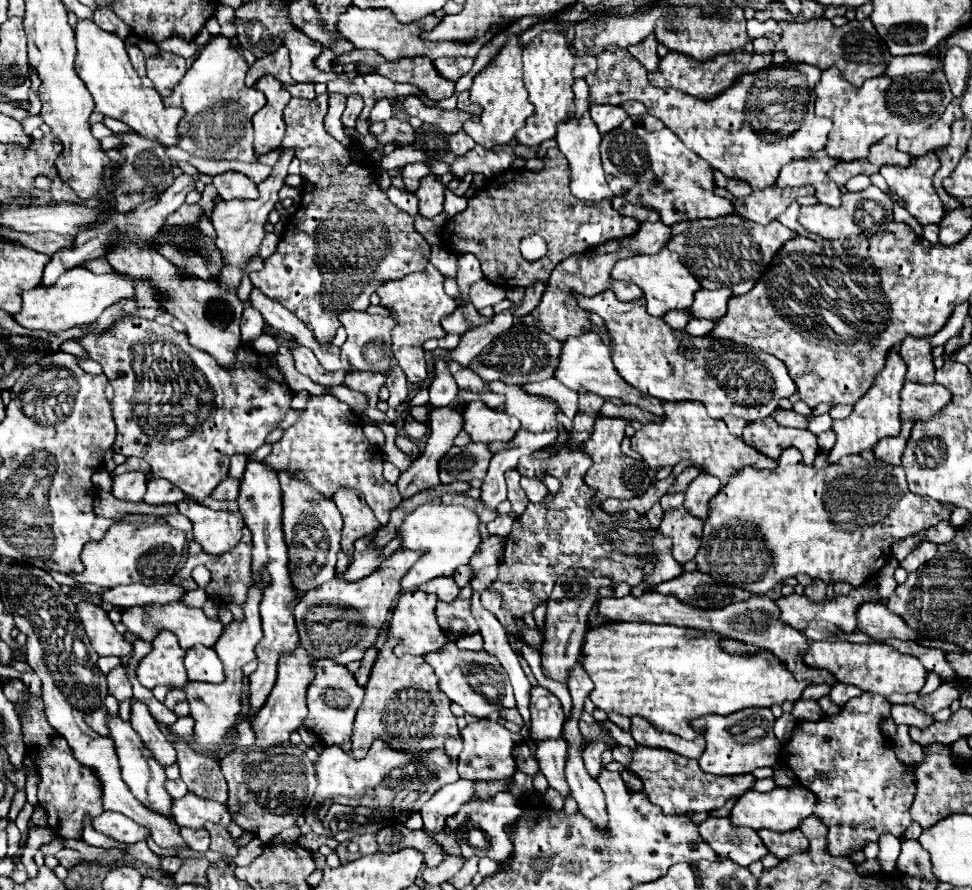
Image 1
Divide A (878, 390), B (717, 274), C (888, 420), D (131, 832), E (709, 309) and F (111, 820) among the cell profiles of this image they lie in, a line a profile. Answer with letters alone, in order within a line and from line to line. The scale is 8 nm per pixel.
A C
B
D F
E

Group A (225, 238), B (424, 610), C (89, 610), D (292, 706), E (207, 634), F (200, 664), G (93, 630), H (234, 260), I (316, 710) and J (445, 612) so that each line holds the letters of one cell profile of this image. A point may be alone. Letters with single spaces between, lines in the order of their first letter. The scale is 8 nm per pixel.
A H
B
C G
D
E
F
I
J

